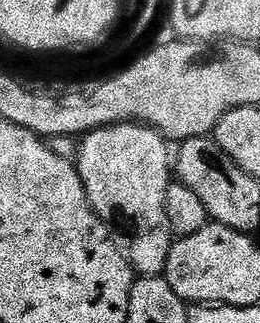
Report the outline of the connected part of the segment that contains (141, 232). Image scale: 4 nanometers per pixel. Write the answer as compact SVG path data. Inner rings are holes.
M122 122L120 126L106 126L91 134L82 135L77 146L77 169L91 209L103 219L104 223L120 222L127 226L131 237L129 261L136 271L143 276L159 276L167 263L171 251L173 231L167 222L167 190L173 184L173 158L167 155L168 139L150 126L133 122Z

